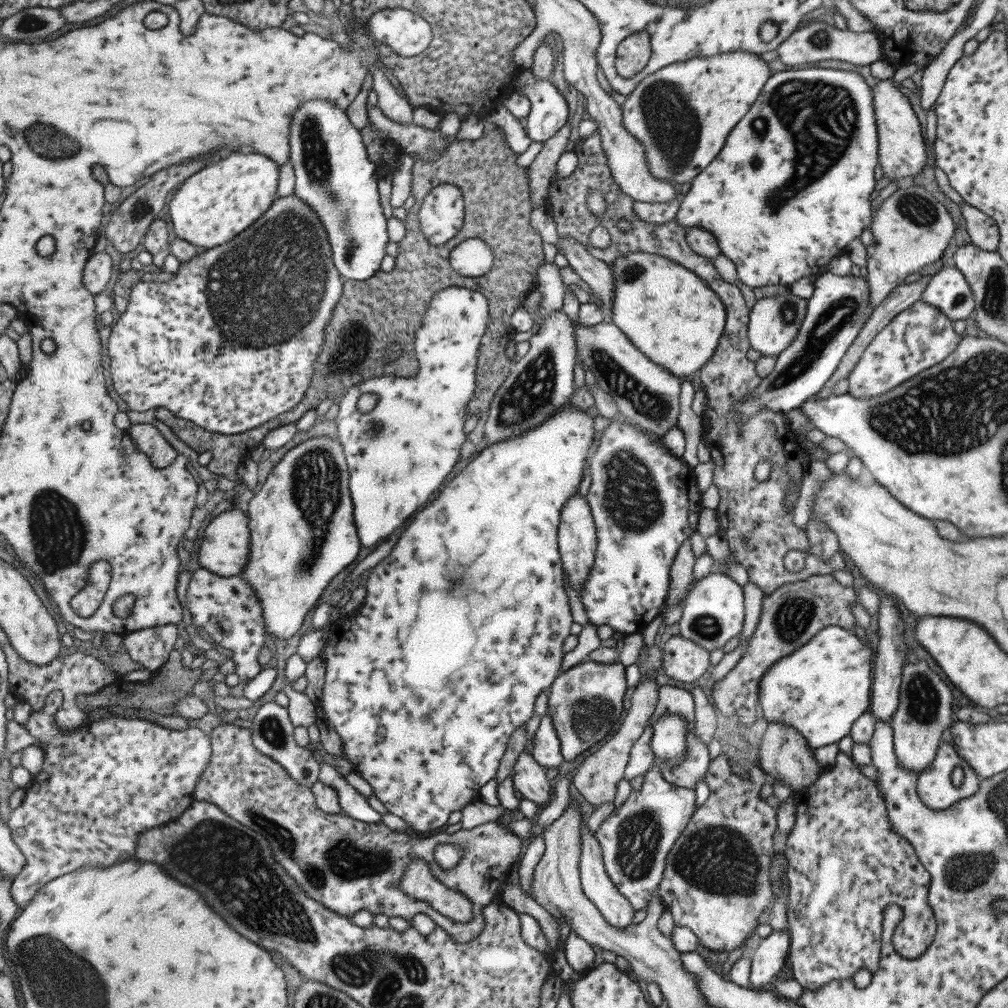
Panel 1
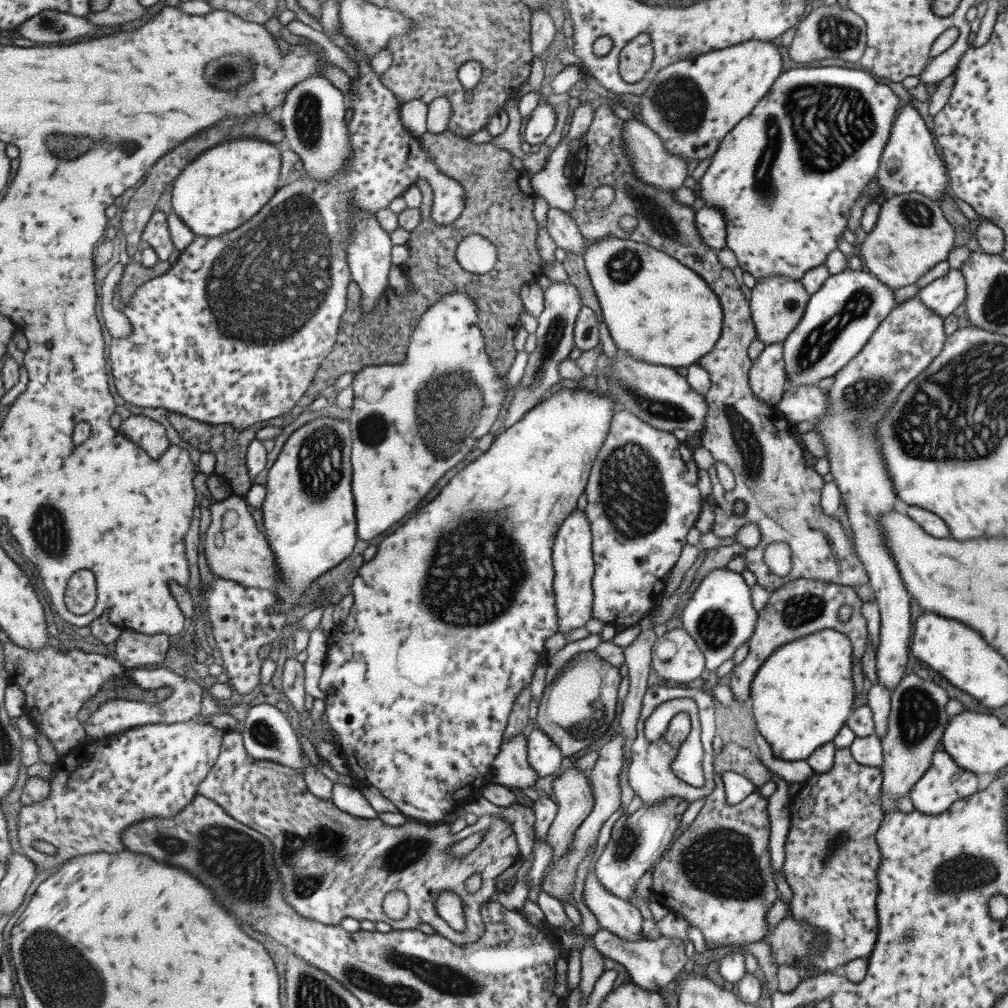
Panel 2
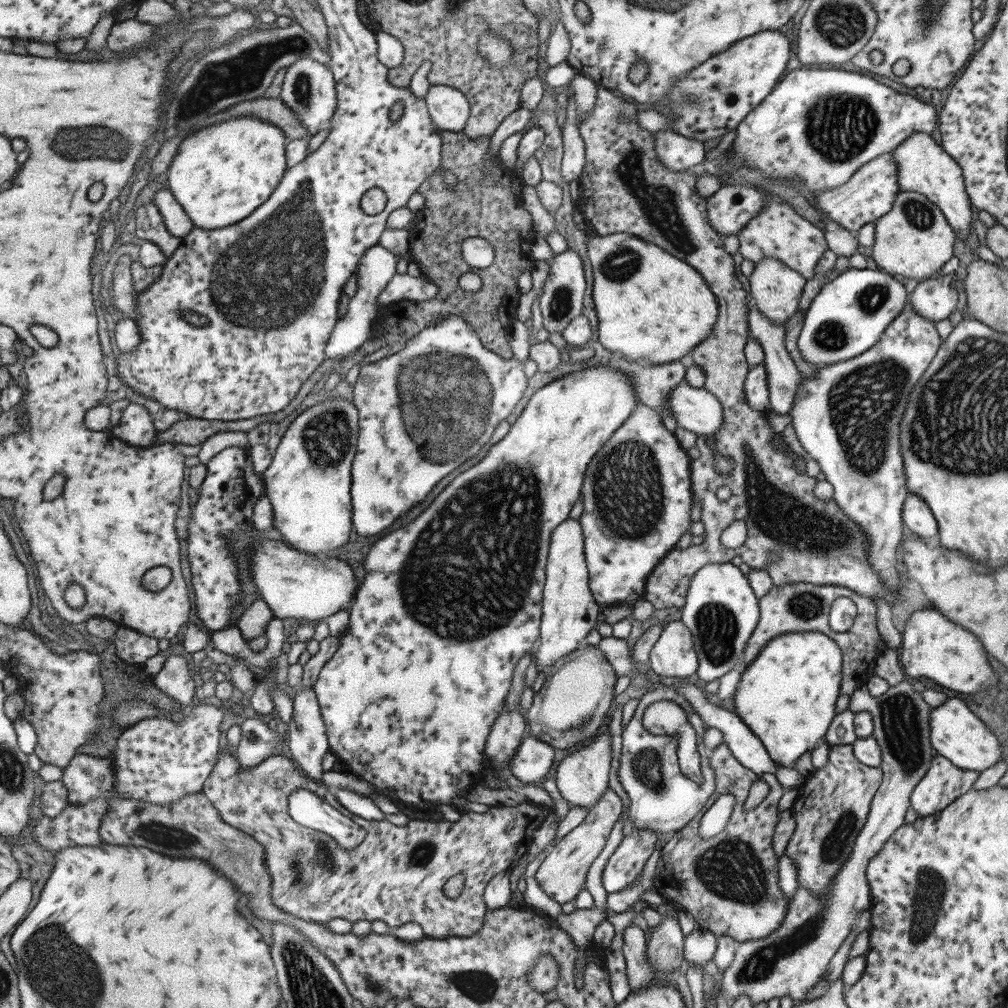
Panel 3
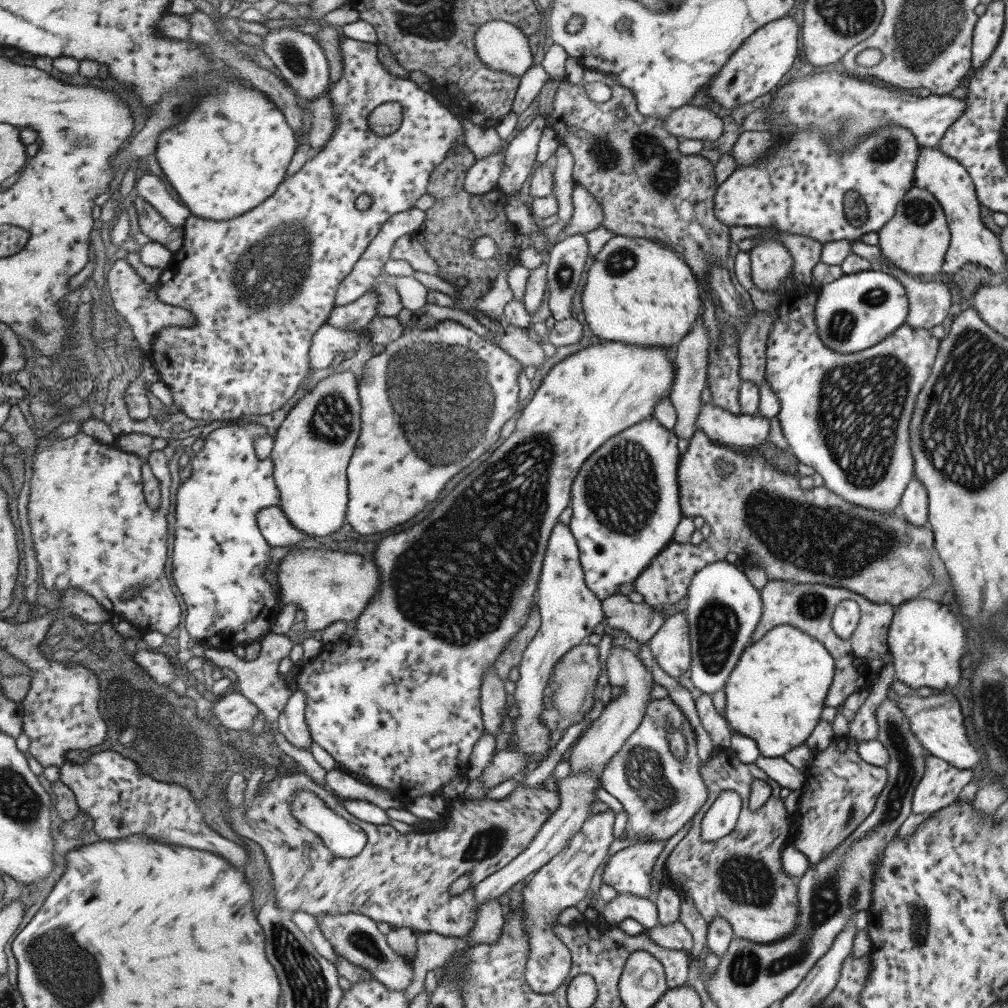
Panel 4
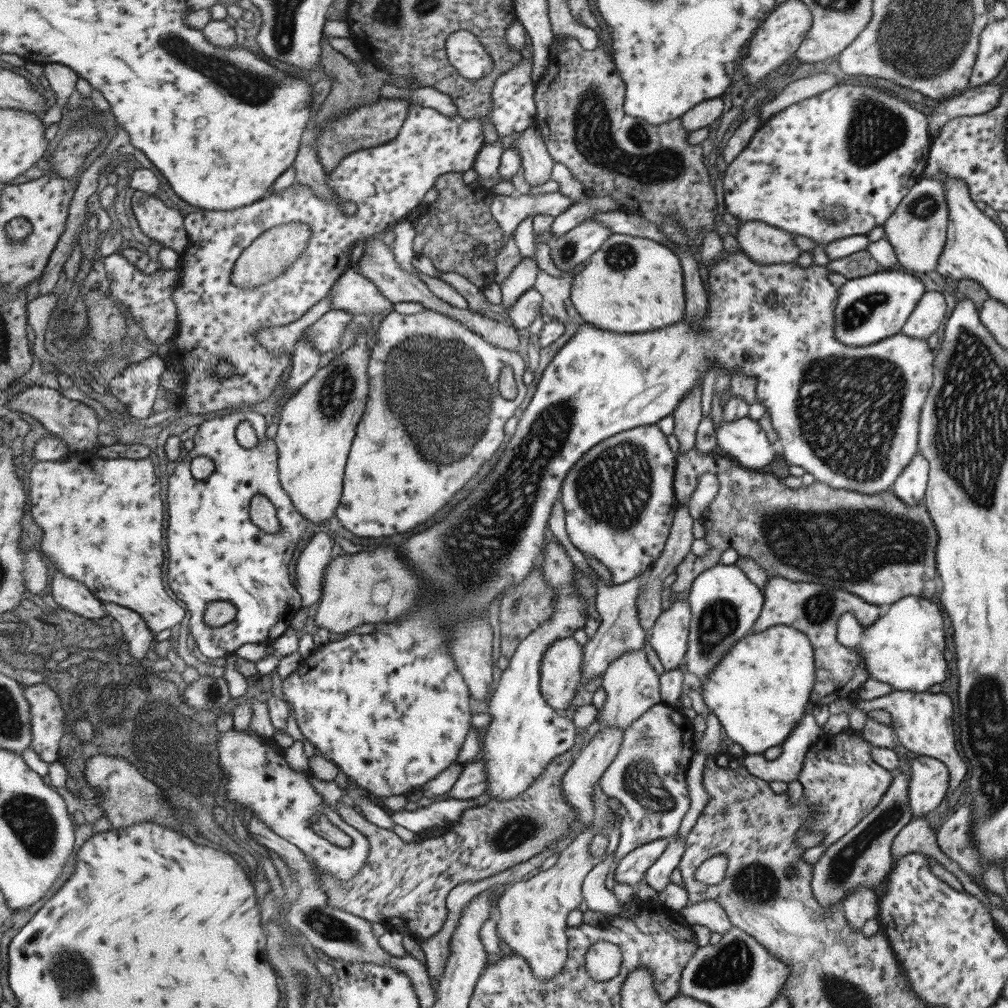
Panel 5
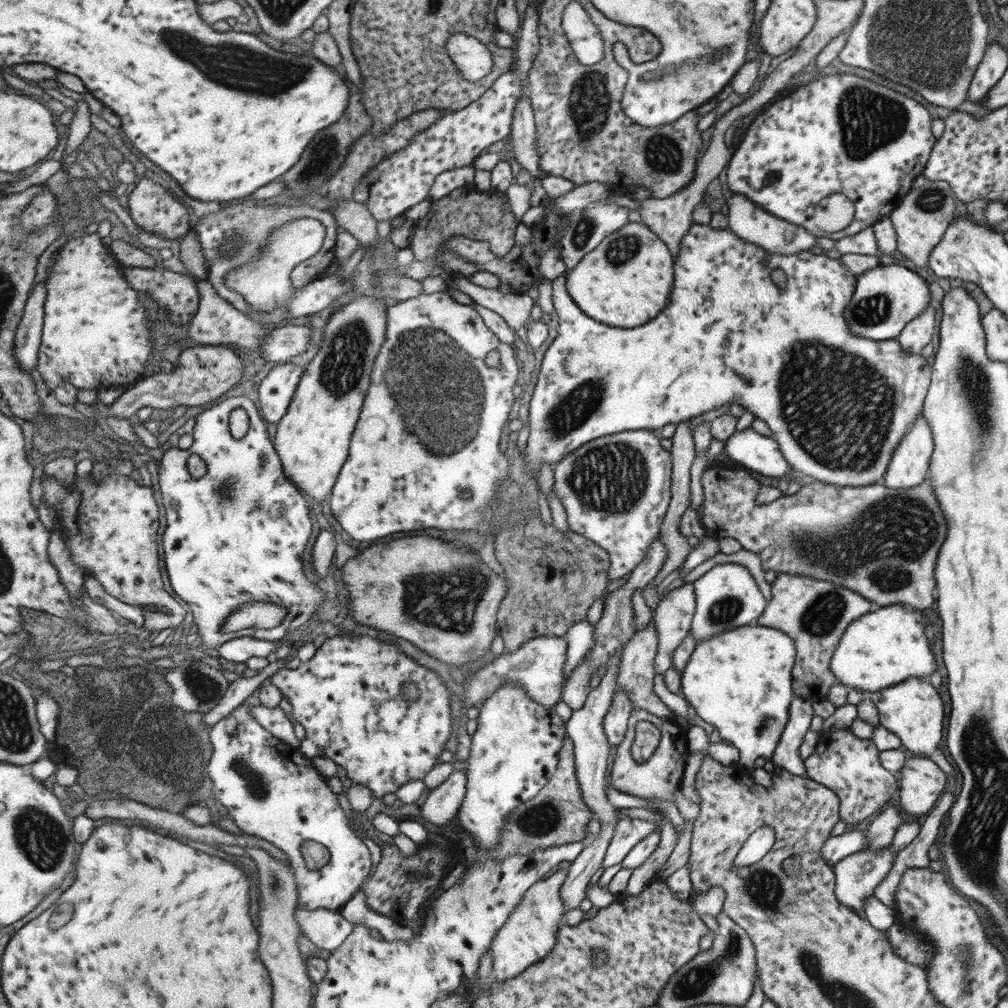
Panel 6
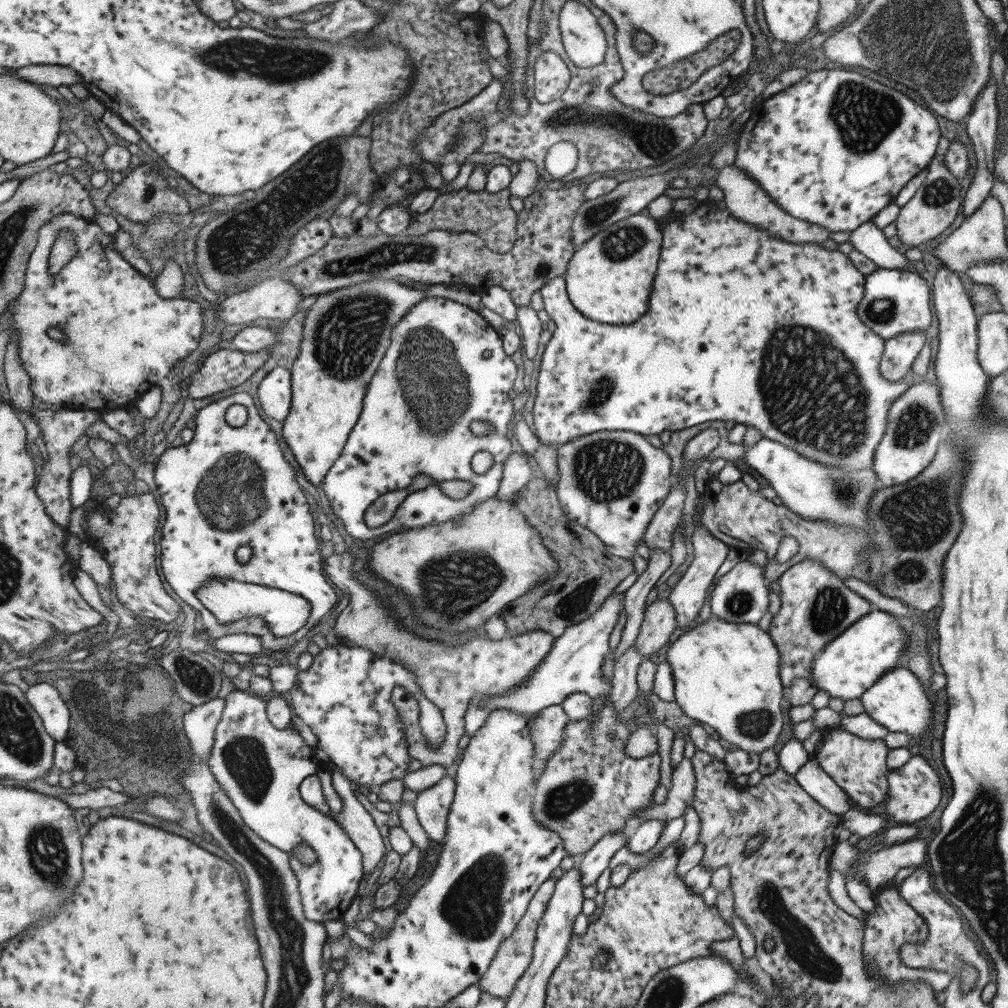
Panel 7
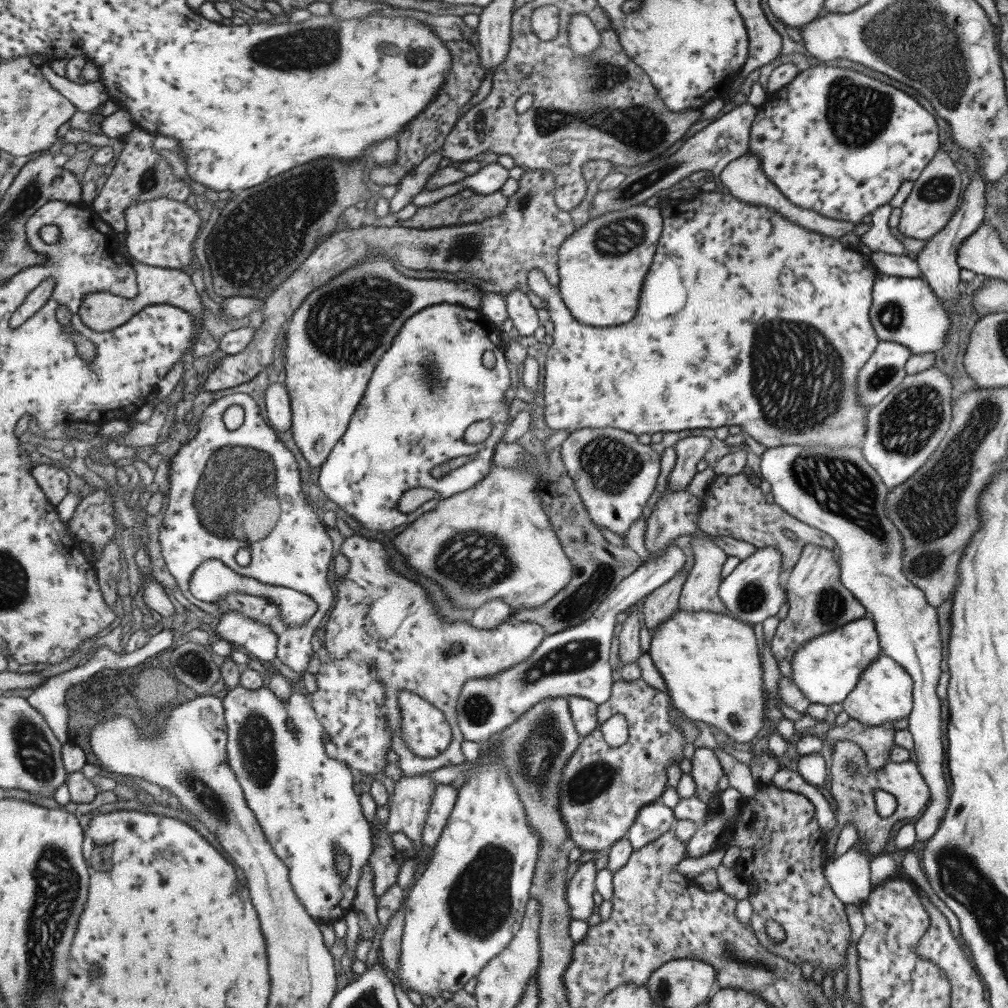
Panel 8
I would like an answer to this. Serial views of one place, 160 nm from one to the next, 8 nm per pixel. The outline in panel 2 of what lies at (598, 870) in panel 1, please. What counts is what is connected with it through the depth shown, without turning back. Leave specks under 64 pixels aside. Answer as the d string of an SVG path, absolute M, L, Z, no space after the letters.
M593 869L586 874L582 899L601 929L608 930L626 942L641 938L642 917L639 910L603 888Z

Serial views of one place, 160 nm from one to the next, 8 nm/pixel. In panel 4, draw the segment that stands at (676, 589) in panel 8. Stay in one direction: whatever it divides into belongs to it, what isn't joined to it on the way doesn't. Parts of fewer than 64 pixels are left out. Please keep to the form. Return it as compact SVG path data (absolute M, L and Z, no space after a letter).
M613 646L608 652L605 664L608 684L616 691L613 698L603 706L600 716L592 721L580 734L580 739L571 744L565 758L569 760L569 774L593 773L599 781L603 767L609 764L612 756L623 746L625 740L637 729L649 706L649 689L653 686L652 676L634 655L623 646Z

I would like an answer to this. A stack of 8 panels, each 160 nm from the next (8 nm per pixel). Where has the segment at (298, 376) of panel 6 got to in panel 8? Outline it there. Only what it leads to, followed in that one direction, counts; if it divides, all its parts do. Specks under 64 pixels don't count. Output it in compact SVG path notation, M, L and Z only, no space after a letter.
M271 383L266 389L264 402L273 428L279 431L291 430L293 409L286 383Z

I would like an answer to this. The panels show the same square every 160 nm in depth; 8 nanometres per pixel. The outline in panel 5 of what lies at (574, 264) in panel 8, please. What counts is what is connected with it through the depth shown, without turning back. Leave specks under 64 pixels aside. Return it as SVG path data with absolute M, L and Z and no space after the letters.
M610 234L603 245L589 258L579 272L574 275L563 275L555 268L550 258L550 246L546 243L536 244L533 240L535 259L540 270L555 278L568 278L569 298L578 312L582 322L591 324L601 330L617 332L617 334L639 334L659 330L679 322L684 317L685 298L683 296L683 273L677 260L669 248L647 240L623 234Z

